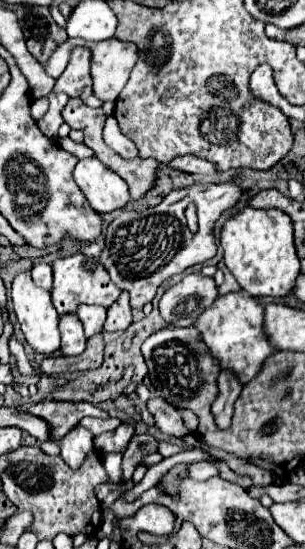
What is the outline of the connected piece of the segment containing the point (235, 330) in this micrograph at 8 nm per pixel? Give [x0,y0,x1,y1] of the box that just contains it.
[195,294,275,382]

